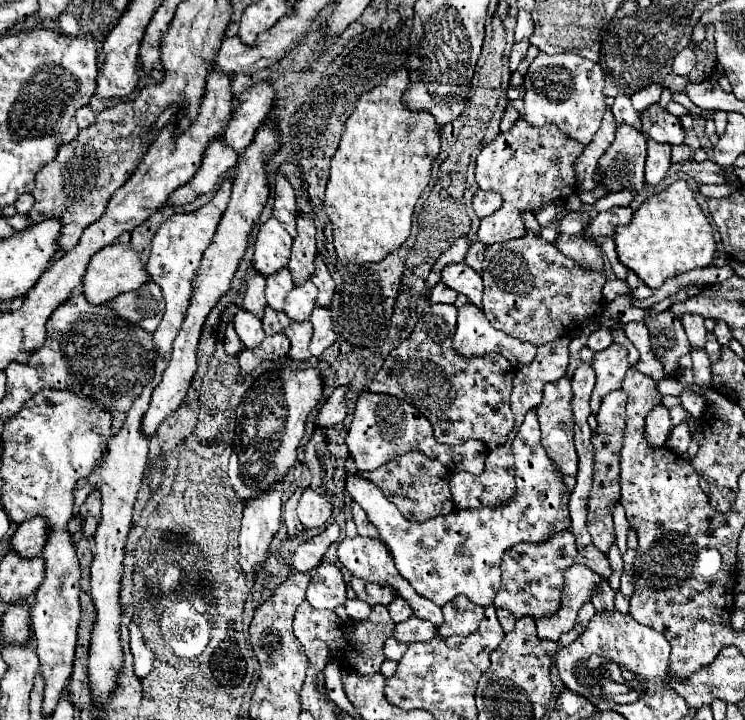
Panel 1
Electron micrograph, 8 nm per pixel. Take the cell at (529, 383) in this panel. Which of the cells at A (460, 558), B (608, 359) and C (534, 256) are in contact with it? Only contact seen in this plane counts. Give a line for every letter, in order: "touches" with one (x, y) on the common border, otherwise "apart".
A: touches (524, 415)
B: apart
C: touches (553, 339)

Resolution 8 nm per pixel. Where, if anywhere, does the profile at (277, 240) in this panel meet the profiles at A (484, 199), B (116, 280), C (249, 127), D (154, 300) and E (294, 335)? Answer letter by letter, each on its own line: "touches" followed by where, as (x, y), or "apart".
A: apart
B: apart
C: apart
D: apart
E: apart

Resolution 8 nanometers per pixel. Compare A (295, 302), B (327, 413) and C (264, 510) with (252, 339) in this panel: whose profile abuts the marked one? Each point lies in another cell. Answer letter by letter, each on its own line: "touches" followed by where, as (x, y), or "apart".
A: apart
B: apart
C: apart

